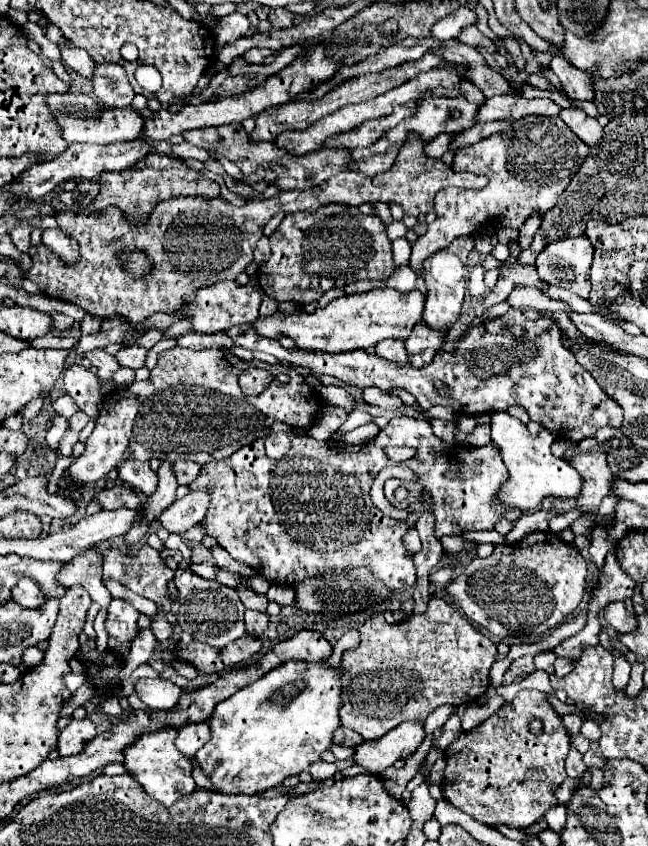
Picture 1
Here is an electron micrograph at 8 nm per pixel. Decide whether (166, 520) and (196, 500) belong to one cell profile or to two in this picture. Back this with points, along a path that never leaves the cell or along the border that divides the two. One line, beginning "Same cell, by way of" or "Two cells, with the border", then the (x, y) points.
Same cell, by way of (181, 506)

